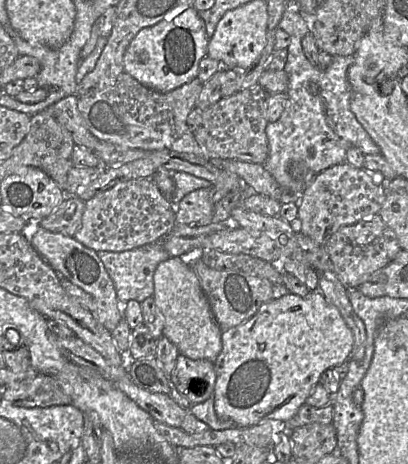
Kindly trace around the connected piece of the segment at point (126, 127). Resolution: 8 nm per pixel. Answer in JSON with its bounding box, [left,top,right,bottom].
[77,72,204,157]

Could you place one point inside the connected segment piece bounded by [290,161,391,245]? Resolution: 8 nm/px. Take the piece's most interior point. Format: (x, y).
(341, 195)

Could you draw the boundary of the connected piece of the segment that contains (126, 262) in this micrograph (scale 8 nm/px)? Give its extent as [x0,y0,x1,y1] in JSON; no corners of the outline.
[97,240,171,305]

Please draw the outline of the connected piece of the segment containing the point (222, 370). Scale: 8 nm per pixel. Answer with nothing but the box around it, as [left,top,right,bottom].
[213,291,354,427]

